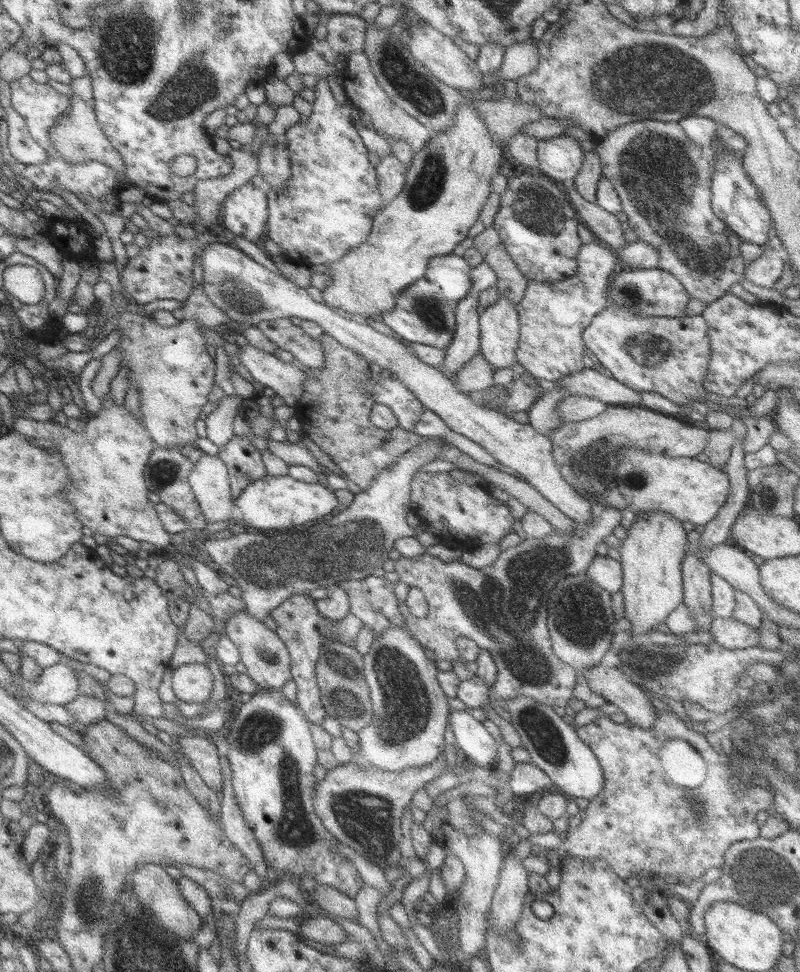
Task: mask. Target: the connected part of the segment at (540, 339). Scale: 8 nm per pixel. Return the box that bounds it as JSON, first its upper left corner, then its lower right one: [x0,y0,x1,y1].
[515,241,618,384]

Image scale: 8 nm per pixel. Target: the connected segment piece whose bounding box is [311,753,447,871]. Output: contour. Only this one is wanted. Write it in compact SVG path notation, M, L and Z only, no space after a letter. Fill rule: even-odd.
M443 753L429 765L399 772L381 772L351 764L338 765L327 771L320 782L315 782L315 791L311 793L313 814L337 842L350 846L382 871L387 870L395 867L401 856L397 843L402 840L399 819L403 809L410 805L411 796L418 789L445 773L446 767Z

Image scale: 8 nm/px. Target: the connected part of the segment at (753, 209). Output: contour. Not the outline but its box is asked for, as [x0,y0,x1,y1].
[708,139,776,246]

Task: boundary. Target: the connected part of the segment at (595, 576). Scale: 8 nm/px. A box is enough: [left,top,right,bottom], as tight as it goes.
[585,555,622,595]

